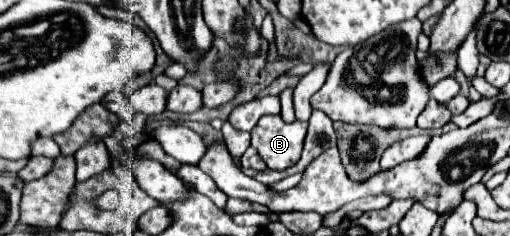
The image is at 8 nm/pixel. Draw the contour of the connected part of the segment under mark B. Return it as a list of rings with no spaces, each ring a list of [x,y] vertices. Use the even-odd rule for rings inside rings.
[[[263,116],[251,130],[251,146],[271,170],[287,170],[299,162],[307,122],[285,124],[281,116]]]

